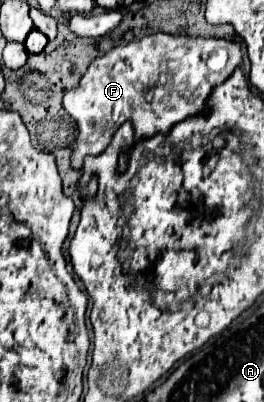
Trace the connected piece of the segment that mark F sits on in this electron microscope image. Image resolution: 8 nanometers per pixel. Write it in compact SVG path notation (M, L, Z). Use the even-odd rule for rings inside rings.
M158 32L108 50L88 66L78 88L64 94L64 108L74 116L80 130L72 166L80 168L88 154L102 154L126 120L134 124L138 138L146 138L154 136L154 132L168 132L192 114L204 114L204 102L210 90L222 84L240 64L238 41L192 38L184 34ZM216 50L226 54L220 72L208 66L208 58Z

